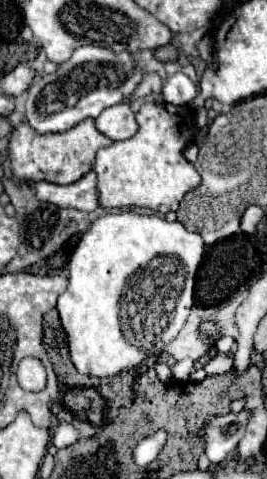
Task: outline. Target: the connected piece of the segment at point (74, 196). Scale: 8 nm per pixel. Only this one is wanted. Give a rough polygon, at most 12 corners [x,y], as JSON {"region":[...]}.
{"region":[[96,175],[70,185],[32,181],[36,198],[94,211]]}

